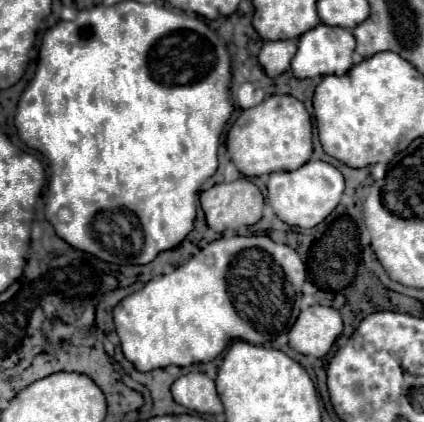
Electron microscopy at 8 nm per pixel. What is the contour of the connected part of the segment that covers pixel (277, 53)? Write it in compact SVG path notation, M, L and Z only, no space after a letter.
M294 39L266 41L260 49L258 61L268 77L278 77L290 67L290 61L294 55L296 55L296 41Z

